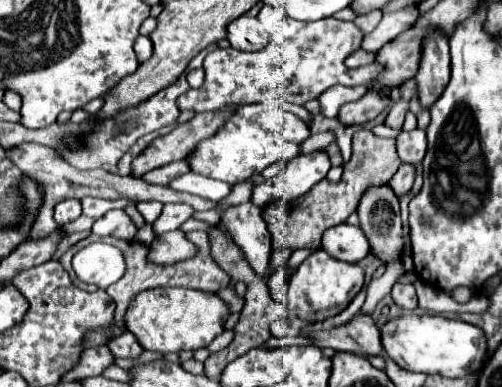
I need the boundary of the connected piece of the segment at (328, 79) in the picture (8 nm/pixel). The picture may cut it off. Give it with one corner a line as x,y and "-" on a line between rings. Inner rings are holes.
322,19
314,23
302,23
302,21
290,21
288,29
282,37
282,41
270,41
262,51
256,53
244,53
238,49
218,49
206,55
204,59
204,71
206,71
206,81
200,89
188,89
186,95
178,97
178,109
180,111
194,111
194,113
204,113
204,111
220,111
226,107
240,107
246,103
262,103
266,99
280,99
296,105
304,105
310,99
318,99
322,91
334,87
334,85
368,85
370,81
377,77
380,72
380,65
372,63
372,70
348,69
340,61
340,39
356,39
356,31
360,31
354,23
338,21
338,19

